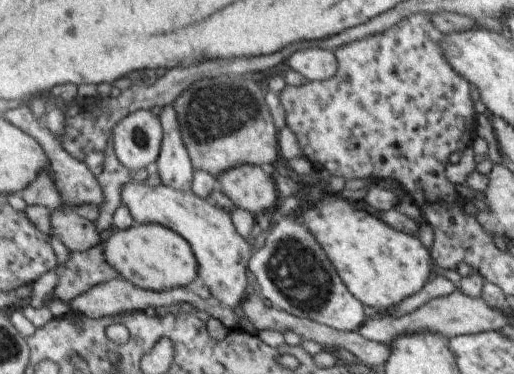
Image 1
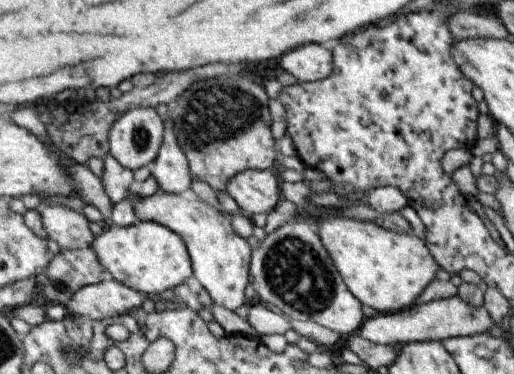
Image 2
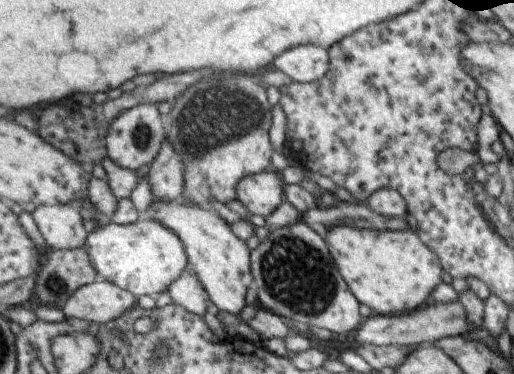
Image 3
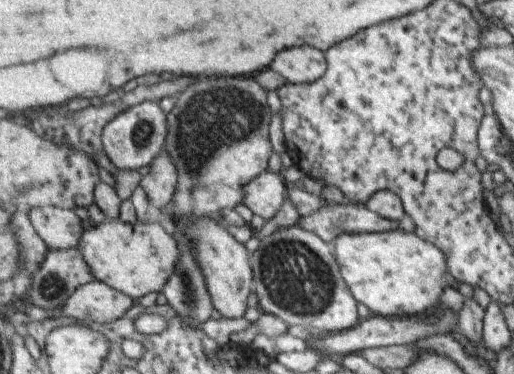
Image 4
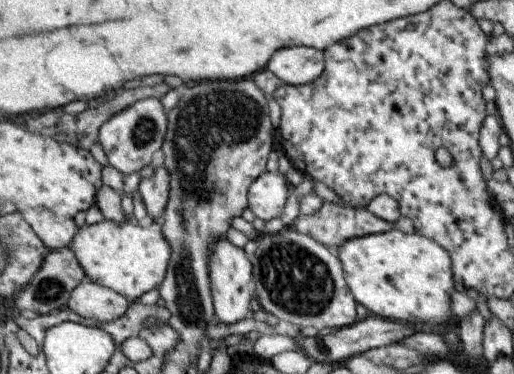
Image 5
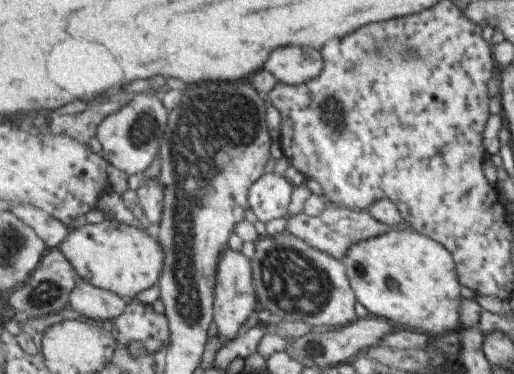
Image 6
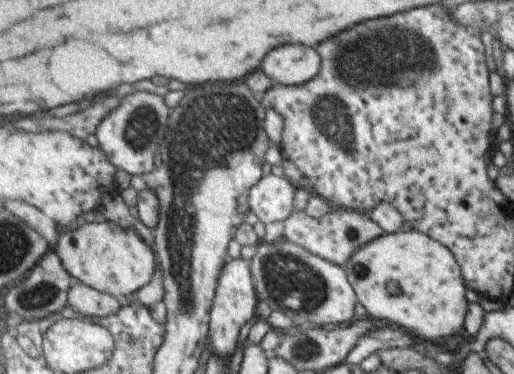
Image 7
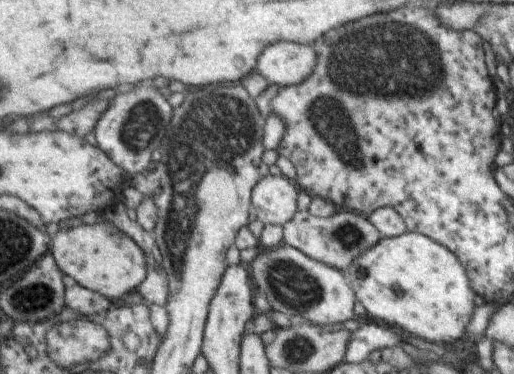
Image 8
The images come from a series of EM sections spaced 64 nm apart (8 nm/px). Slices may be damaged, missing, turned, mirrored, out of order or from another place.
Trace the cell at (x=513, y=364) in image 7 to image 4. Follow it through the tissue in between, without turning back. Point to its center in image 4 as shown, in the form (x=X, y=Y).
(x=498, y=336)

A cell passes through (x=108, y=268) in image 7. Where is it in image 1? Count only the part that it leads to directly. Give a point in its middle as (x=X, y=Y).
(x=151, y=257)

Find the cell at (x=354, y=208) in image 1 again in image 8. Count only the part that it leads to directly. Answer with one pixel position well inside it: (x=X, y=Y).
(x=411, y=281)

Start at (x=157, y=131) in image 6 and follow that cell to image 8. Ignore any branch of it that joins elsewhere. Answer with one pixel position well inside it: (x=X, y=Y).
(x=135, y=127)

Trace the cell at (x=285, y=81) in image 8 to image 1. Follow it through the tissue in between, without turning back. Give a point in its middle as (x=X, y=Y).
(x=317, y=65)

